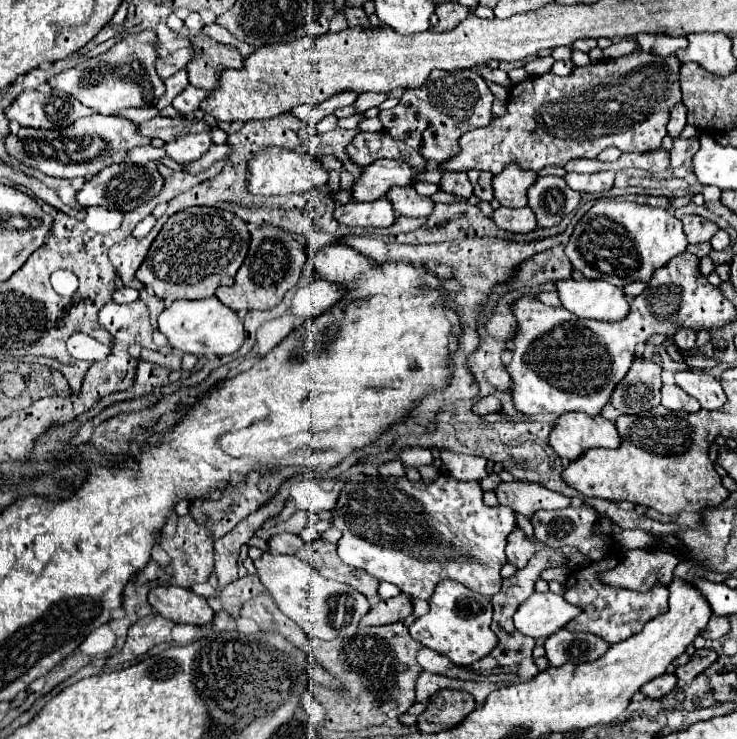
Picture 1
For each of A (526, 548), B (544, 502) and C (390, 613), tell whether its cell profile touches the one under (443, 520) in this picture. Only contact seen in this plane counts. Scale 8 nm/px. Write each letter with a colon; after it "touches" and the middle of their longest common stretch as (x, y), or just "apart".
A: touches (507, 544)
B: touches (508, 506)
C: touches (406, 594)

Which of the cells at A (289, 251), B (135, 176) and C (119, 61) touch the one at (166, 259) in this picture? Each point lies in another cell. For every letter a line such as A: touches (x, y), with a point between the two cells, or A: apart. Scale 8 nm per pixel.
A: touches (238, 267)
B: apart
C: apart

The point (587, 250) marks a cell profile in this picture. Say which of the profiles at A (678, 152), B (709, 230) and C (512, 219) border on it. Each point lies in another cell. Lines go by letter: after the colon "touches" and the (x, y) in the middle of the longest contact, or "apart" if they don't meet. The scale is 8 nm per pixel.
A: apart
B: touches (684, 231)
C: apart

